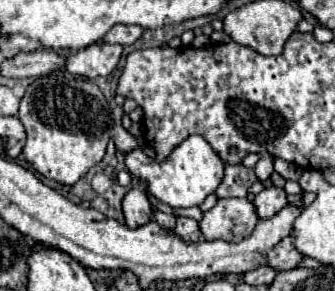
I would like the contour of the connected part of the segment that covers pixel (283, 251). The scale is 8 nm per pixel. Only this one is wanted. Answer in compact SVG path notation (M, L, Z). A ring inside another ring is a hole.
M287 236L287 238L283 238L279 244L275 244L271 250L269 250L269 254L267 254L267 266L271 266L273 270L291 270L291 268L295 268L299 262L301 262L301 254L293 248L293 244L291 244L293 240Z

